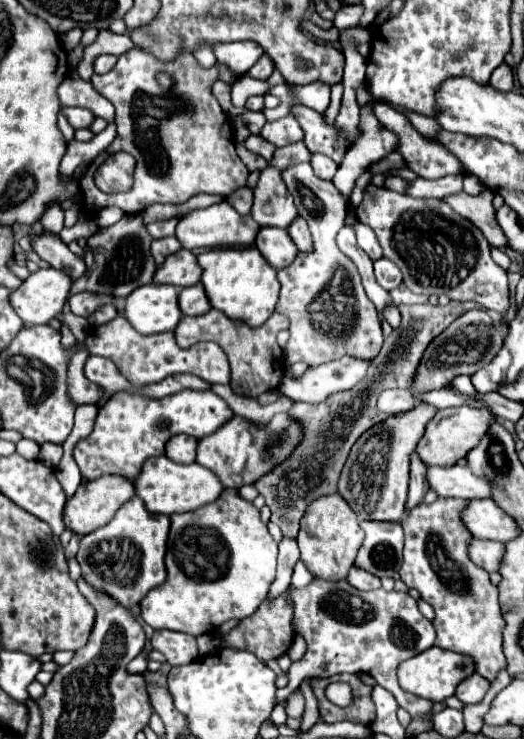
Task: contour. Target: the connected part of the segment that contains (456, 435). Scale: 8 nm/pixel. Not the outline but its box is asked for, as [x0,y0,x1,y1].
[417,405,495,467]

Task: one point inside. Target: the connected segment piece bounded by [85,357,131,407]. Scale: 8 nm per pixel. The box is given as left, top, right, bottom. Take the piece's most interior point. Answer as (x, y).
(101, 371)

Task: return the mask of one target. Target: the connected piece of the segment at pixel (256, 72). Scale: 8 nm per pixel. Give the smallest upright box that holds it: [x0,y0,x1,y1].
[247,55,275,79]

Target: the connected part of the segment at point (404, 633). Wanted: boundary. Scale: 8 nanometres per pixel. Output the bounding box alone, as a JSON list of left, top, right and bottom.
[275,579,435,717]

